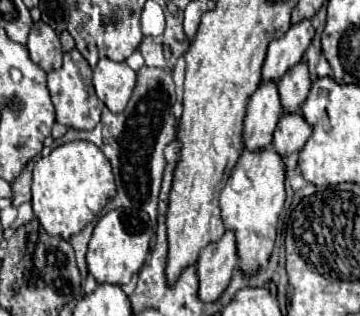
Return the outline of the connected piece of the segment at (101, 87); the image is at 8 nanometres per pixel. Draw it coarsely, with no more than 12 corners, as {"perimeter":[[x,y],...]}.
{"perimeter":[[107,57],[93,69],[97,97],[121,113],[135,87],[135,71]]}

